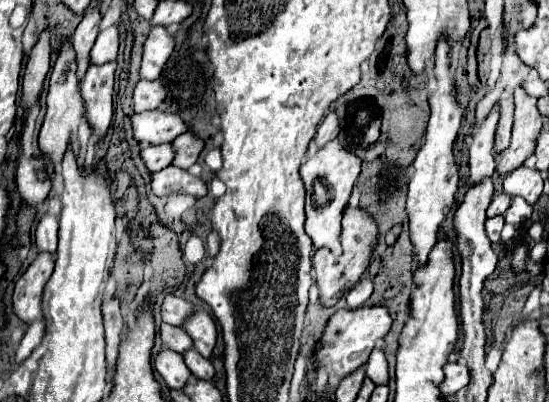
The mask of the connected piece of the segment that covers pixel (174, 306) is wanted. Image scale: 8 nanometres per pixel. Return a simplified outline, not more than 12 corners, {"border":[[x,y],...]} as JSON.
{"border":[[174,294],[164,298],[162,320],[184,326],[194,304]]}

